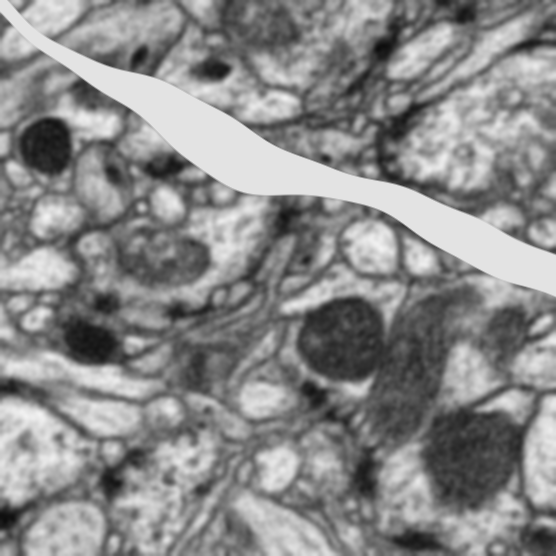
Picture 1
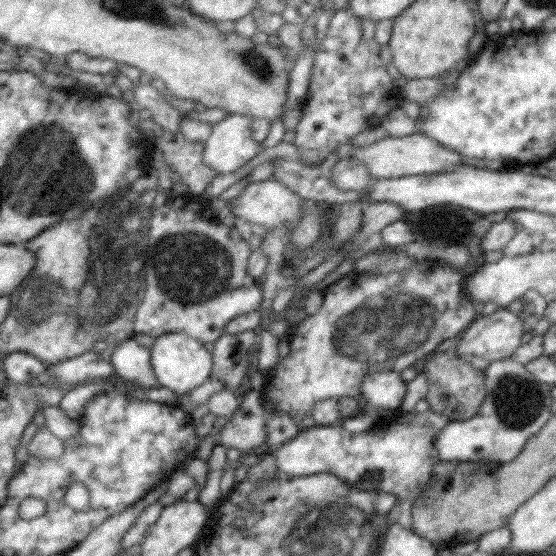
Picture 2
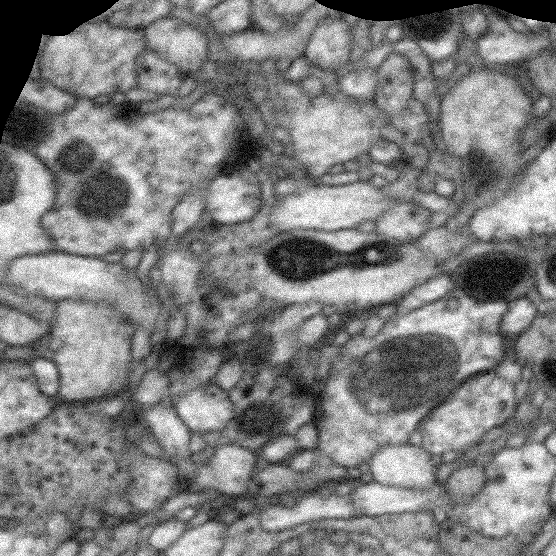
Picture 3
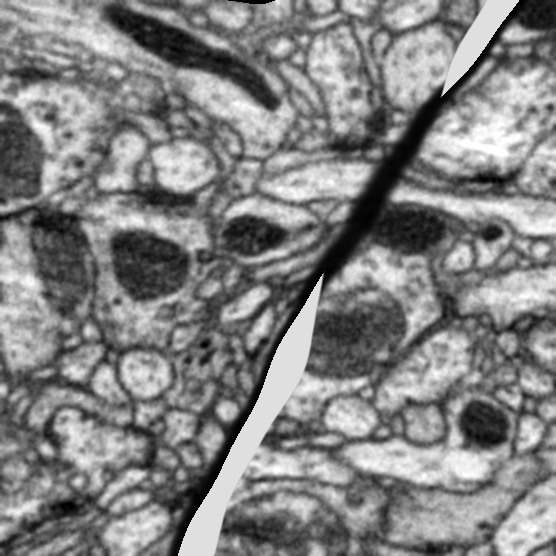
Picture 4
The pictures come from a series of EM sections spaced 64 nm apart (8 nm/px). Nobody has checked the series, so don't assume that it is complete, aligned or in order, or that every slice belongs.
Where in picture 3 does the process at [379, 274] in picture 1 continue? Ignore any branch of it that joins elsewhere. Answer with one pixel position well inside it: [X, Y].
[207, 408]

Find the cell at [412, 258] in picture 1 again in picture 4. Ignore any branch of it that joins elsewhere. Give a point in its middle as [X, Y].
[103, 383]

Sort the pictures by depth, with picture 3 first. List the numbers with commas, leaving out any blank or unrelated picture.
3, 4, 2, 1

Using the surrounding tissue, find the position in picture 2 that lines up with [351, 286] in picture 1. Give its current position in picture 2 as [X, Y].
[191, 318]

